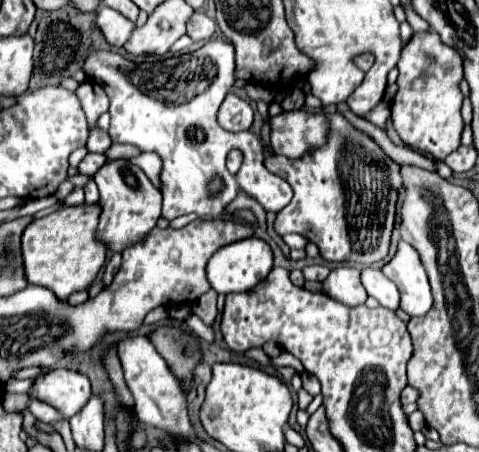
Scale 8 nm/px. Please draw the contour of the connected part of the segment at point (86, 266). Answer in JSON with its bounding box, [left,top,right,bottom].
[23,204,107,300]

